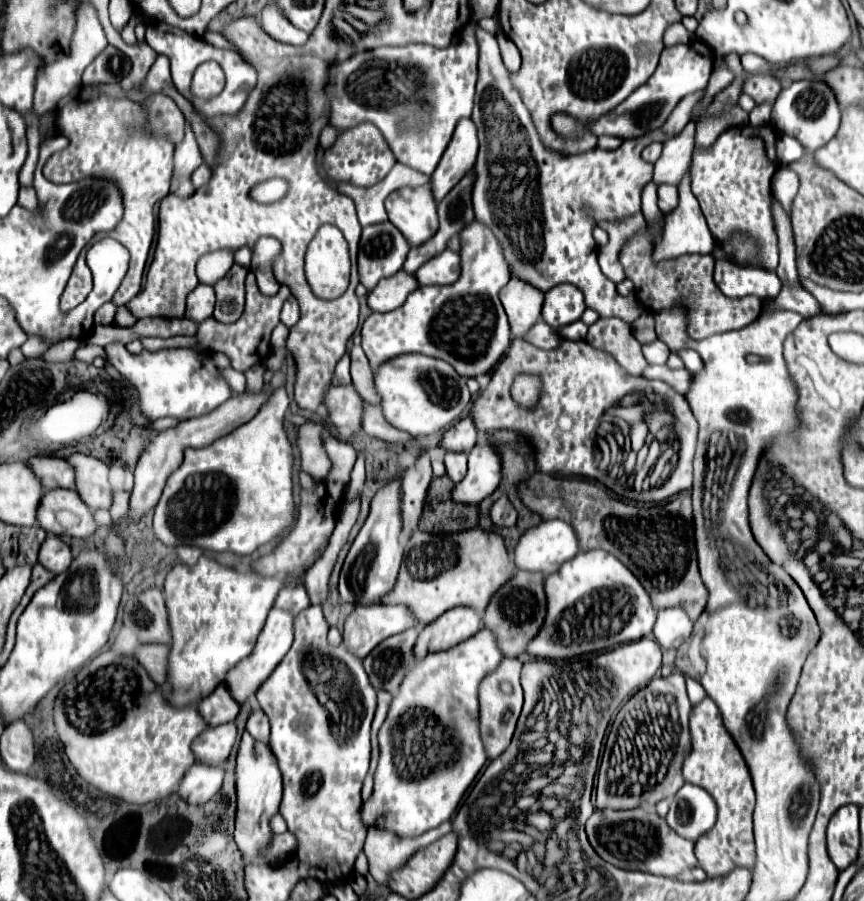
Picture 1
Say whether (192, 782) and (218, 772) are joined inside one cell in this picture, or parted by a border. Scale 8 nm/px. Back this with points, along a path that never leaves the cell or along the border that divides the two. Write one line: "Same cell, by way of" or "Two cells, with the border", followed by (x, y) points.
Same cell, by way of (205, 777)

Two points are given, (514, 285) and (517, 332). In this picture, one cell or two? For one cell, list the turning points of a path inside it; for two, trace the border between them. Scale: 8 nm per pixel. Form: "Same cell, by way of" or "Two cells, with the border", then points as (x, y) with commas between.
Same cell, by way of (514, 309)

